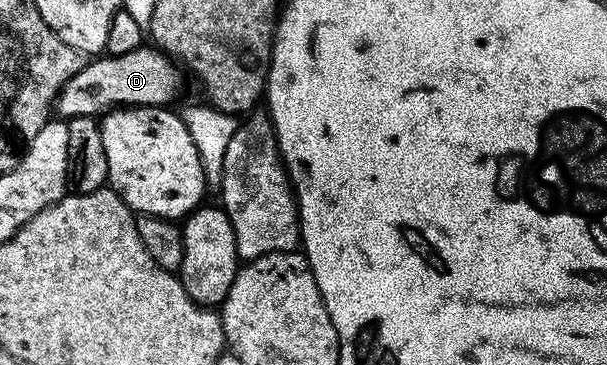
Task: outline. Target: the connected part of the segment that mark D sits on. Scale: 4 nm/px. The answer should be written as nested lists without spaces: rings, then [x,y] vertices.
[[[146,44],[138,50],[124,52],[124,56],[106,54],[87,62],[90,62],[87,66],[79,65],[57,91],[58,110],[63,114],[59,115],[63,119],[80,116],[92,118],[127,106],[165,107],[177,96],[178,89],[182,86],[179,67],[161,50]]]

